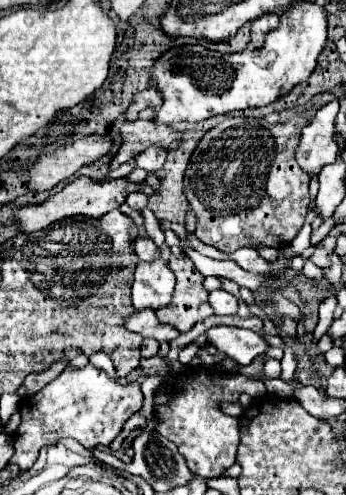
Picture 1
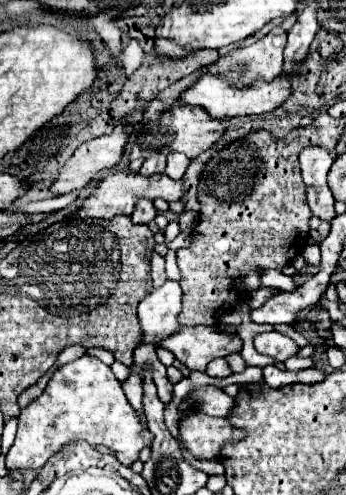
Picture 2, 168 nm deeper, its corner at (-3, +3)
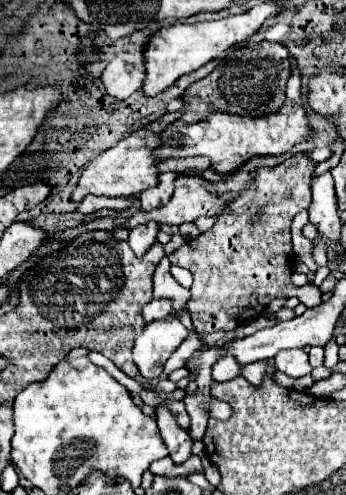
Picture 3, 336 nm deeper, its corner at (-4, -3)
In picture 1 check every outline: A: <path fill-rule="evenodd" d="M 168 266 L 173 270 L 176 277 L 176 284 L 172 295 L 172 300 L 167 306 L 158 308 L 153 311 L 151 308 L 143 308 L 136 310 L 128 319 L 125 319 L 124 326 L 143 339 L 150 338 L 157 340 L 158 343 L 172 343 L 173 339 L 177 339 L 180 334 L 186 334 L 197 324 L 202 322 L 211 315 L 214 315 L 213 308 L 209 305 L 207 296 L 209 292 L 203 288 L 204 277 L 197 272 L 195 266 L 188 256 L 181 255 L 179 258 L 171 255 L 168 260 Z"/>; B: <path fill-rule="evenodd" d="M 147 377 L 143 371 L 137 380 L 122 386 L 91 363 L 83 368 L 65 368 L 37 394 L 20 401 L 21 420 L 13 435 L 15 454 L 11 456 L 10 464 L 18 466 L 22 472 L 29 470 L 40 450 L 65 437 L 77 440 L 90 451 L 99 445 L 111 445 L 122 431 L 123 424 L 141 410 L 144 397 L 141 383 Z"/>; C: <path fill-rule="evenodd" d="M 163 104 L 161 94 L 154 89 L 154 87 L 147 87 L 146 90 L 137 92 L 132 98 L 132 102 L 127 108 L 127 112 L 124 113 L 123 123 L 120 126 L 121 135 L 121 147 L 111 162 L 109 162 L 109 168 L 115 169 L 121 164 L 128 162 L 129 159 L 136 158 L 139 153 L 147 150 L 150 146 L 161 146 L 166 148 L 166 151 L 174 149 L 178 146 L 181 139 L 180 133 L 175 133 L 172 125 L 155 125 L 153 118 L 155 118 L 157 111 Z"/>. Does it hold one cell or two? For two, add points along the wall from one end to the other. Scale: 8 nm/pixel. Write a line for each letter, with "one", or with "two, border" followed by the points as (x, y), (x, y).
A: two, border (155, 311), (155, 315), (162, 322), (171, 325), (180, 333)
B: one
C: two, border (156, 112), (150, 107), (145, 107), (134, 119), (123, 120)

